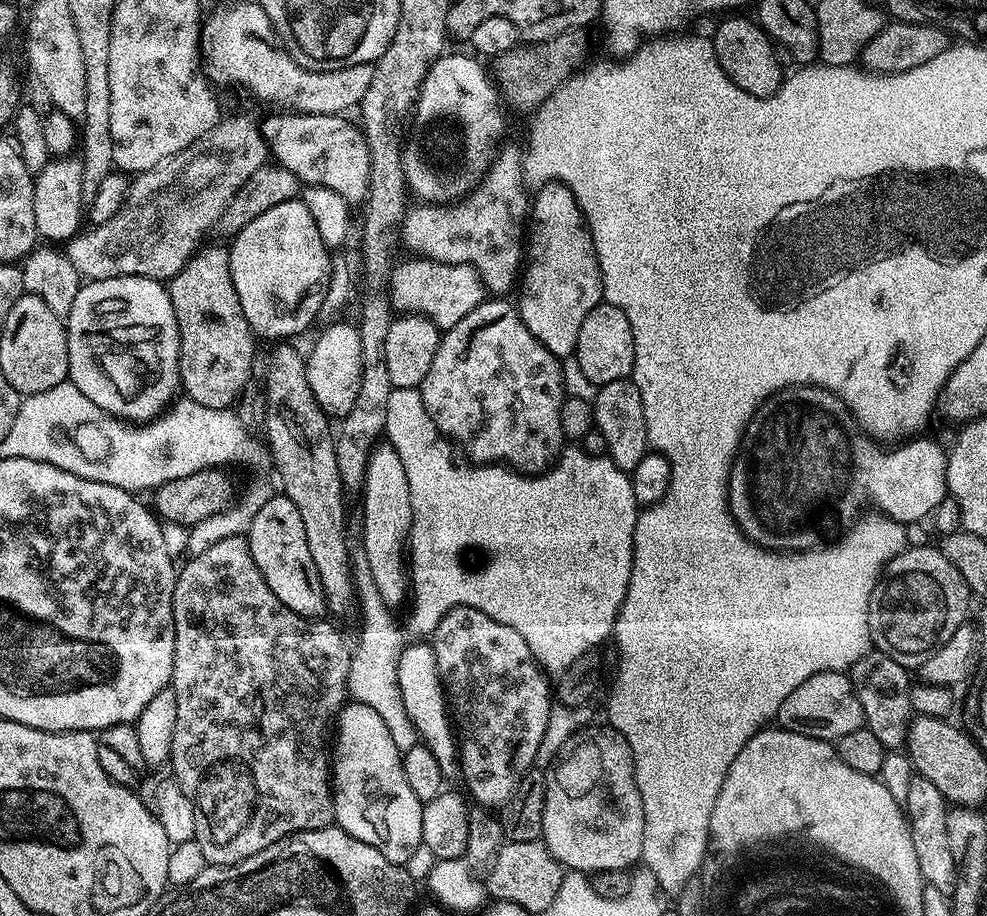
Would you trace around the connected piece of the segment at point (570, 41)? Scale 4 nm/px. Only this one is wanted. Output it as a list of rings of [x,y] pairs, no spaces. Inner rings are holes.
[[[574,28],[570,32],[563,32],[549,40],[518,46],[506,54],[495,57],[496,82],[494,78],[494,84],[503,103],[505,100],[512,108],[529,108],[529,110],[539,108],[551,92],[556,91],[589,59],[587,58],[588,36],[586,33],[584,28]]]

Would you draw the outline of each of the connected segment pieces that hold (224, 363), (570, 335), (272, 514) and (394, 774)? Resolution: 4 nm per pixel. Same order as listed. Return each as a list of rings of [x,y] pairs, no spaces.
[[[201,247],[195,256],[189,258],[186,266],[167,281],[166,287],[178,322],[178,366],[183,395],[198,402],[198,406],[210,406],[210,410],[231,409],[252,376],[257,341],[246,322],[246,314],[242,314],[238,290],[234,290],[228,248]]]
[[[549,182],[535,189],[530,200],[530,223],[526,228],[526,259],[522,264],[522,279],[518,284],[518,307],[522,322],[526,322],[526,330],[550,350],[557,358],[575,353],[578,342],[578,330],[582,330],[582,322],[586,322],[586,314],[594,310],[594,306],[602,303],[604,287],[600,281],[600,263],[594,250],[592,235],[588,223],[584,220],[582,210],[574,198],[574,194],[565,184]]]
[[[283,494],[269,495],[254,514],[252,524],[246,533],[248,549],[266,578],[266,586],[278,594],[278,598],[299,616],[320,618],[325,615],[326,601],[318,570],[314,570],[314,558],[310,558],[310,546],[306,546],[306,526],[298,515],[298,506]]]
[[[345,703],[334,721],[330,783],[335,823],[358,842],[374,846],[390,862],[402,865],[423,844],[424,804],[406,782],[402,751],[394,744],[386,722],[366,704]]]

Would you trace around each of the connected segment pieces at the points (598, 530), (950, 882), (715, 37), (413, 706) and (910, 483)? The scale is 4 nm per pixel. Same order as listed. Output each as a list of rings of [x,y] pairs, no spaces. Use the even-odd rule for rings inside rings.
[[[393,388],[390,394],[390,399],[386,405],[386,426],[383,430],[383,435],[386,437],[387,443],[392,445],[392,449],[398,454],[398,458],[402,458],[402,466],[406,470],[406,482],[410,486],[410,498],[412,499],[412,534],[410,537],[410,588],[414,593],[416,592],[416,605],[412,608],[412,624],[416,628],[425,628],[425,633],[432,633],[438,626],[438,622],[446,615],[452,608],[462,606],[470,606],[471,608],[477,608],[483,612],[487,612],[498,622],[502,622],[506,626],[510,626],[514,630],[518,630],[518,634],[522,634],[522,638],[526,638],[526,646],[530,646],[530,654],[536,659],[536,663],[540,665],[541,669],[545,673],[559,674],[565,672],[570,666],[570,662],[574,662],[574,658],[582,658],[582,654],[593,651],[604,639],[613,635],[616,626],[616,615],[618,610],[622,606],[624,601],[624,595],[628,589],[630,582],[630,570],[632,569],[632,543],[634,542],[634,526],[636,525],[636,517],[638,515],[638,505],[636,502],[636,495],[632,489],[632,478],[629,473],[624,472],[614,463],[613,460],[609,460],[607,456],[591,456],[586,454],[583,447],[580,446],[568,446],[561,451],[557,461],[548,469],[547,472],[539,474],[521,474],[507,466],[468,466],[472,468],[458,468],[452,462],[452,454],[448,450],[445,441],[441,438],[437,429],[433,426],[432,420],[424,410],[424,404],[420,401],[419,388]]]
[[[919,774],[913,775],[912,781],[903,789],[902,804],[906,809],[908,829],[914,842],[914,854],[918,854],[918,870],[922,870],[925,885],[951,893],[956,881],[954,854],[950,854],[950,842],[946,835],[946,814],[949,803],[945,800],[942,790],[930,782],[930,778]]]
[[[732,14],[724,18],[729,20],[722,21],[717,26],[716,33],[711,33],[710,39],[718,54],[718,62],[734,86],[746,90],[746,94],[754,94],[758,98],[775,96],[782,83],[782,75],[780,76],[780,60],[776,57],[774,41],[755,19],[747,20],[740,15],[744,14]]]
[[[412,642],[407,645],[398,667],[398,683],[407,710],[419,731],[419,739],[434,754],[434,758],[438,758],[438,766],[442,766],[444,773],[451,773],[458,764],[458,750],[444,698],[444,685],[440,682],[431,643],[414,644]]]
[[[810,384],[786,388],[784,391],[776,393],[775,396],[771,396],[758,409],[755,417],[744,430],[744,438],[740,442],[740,451],[736,453],[736,458],[732,461],[732,475],[728,477],[728,506],[732,517],[736,519],[736,524],[739,525],[740,529],[752,540],[773,550],[812,550],[833,538],[839,537],[857,519],[858,513],[856,511],[859,510],[860,503],[867,496],[876,502],[883,515],[905,526],[911,526],[915,520],[920,520],[923,516],[924,519],[931,517],[938,506],[938,502],[942,502],[944,497],[949,495],[945,449],[940,449],[932,440],[920,439],[909,439],[907,442],[896,446],[901,446],[901,448],[896,448],[893,452],[882,452],[878,448],[880,446],[861,431],[857,421],[852,419],[852,413],[849,412],[848,407],[833,392],[825,388],[813,388]]]

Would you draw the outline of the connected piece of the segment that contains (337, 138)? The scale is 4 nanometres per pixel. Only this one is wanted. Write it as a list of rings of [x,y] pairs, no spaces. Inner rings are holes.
[[[286,114],[274,119],[264,133],[267,147],[274,155],[275,163],[290,170],[300,179],[301,185],[329,188],[341,197],[344,204],[363,205],[368,195],[370,178],[370,154],[368,140],[355,123],[344,120],[343,115],[323,116],[322,114]]]

